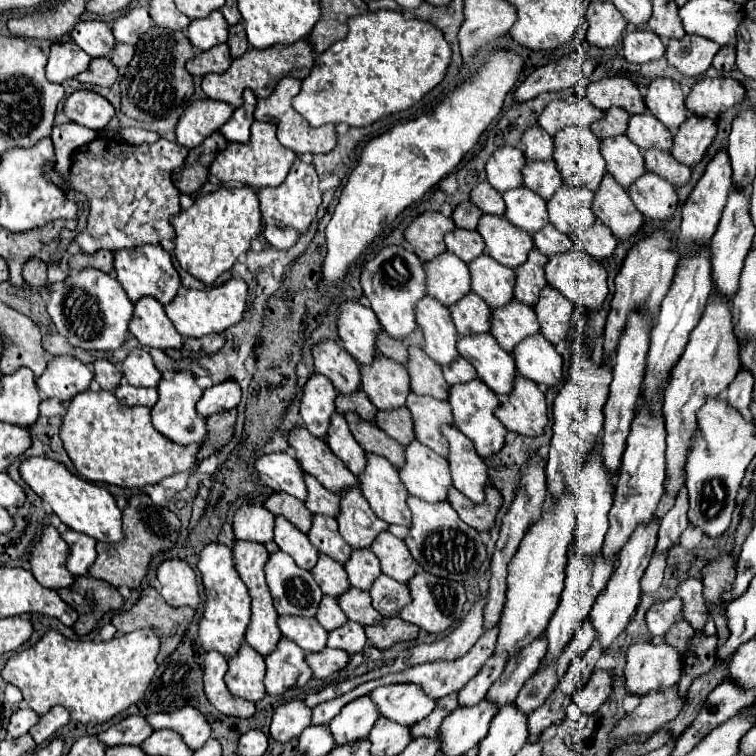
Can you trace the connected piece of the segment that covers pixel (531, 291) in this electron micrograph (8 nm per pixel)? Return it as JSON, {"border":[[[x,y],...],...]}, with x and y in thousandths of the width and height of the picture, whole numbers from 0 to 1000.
{"border":[[[701,331],[696,349],[685,352],[683,360],[683,373],[680,373],[680,394],[688,397],[690,402],[706,405],[712,397],[712,389],[717,378],[722,378],[722,365],[720,365],[720,349],[725,341],[712,331]]]}

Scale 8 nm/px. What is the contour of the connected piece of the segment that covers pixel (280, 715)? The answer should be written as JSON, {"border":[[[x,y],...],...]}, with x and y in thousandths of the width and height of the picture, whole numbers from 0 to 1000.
{"border":[[[384,926],[365,937],[357,958],[357,971],[368,981],[381,981],[397,968],[410,960],[413,939],[405,934],[402,926]]]}

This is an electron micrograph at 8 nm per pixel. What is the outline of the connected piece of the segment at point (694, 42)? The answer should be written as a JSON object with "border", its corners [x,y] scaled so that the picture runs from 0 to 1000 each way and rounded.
{"border":[[[907,45],[899,53],[884,56],[881,77],[884,77],[884,85],[897,90],[902,98],[926,101],[939,90],[942,77],[947,74],[950,63],[952,61],[947,56],[923,50],[918,45]]]}

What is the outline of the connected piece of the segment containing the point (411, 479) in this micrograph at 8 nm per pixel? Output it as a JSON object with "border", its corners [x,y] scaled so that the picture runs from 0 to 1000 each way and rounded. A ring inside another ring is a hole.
{"border":[[[545,582],[540,590],[534,590],[534,616],[526,619],[526,630],[529,630],[529,638],[534,640],[534,646],[545,656],[553,656],[563,664],[590,661],[593,659],[593,646],[598,643],[595,619],[593,619],[590,606],[574,601],[569,593],[558,590],[553,582]]]}

